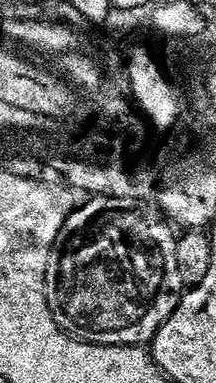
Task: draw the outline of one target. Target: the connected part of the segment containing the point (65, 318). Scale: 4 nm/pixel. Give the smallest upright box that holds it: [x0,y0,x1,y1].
[43,196,185,344]

